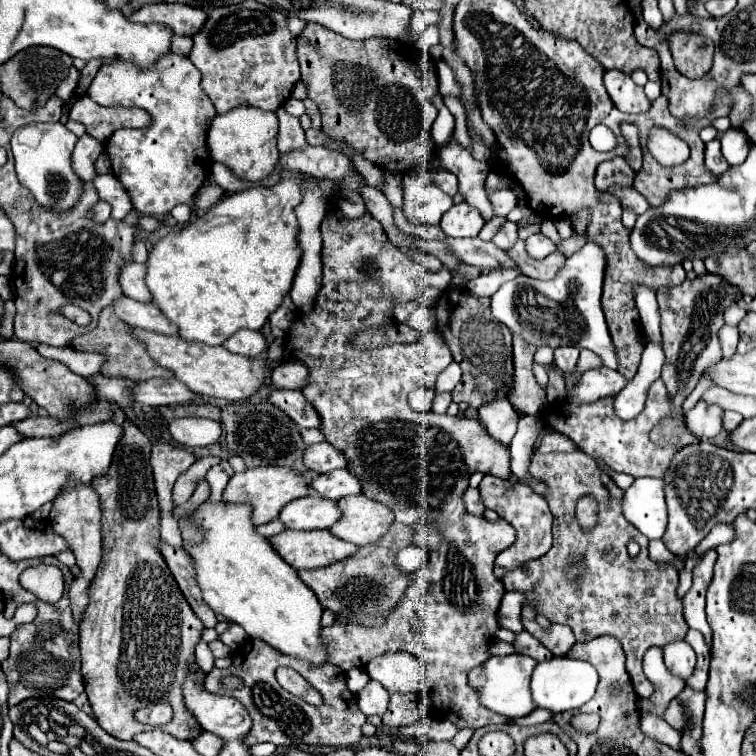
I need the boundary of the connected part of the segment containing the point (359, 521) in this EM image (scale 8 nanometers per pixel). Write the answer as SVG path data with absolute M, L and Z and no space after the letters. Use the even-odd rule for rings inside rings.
M364 495L344 497L338 505L342 509L342 519L330 527L330 533L360 547L380 541L394 523L390 507Z

